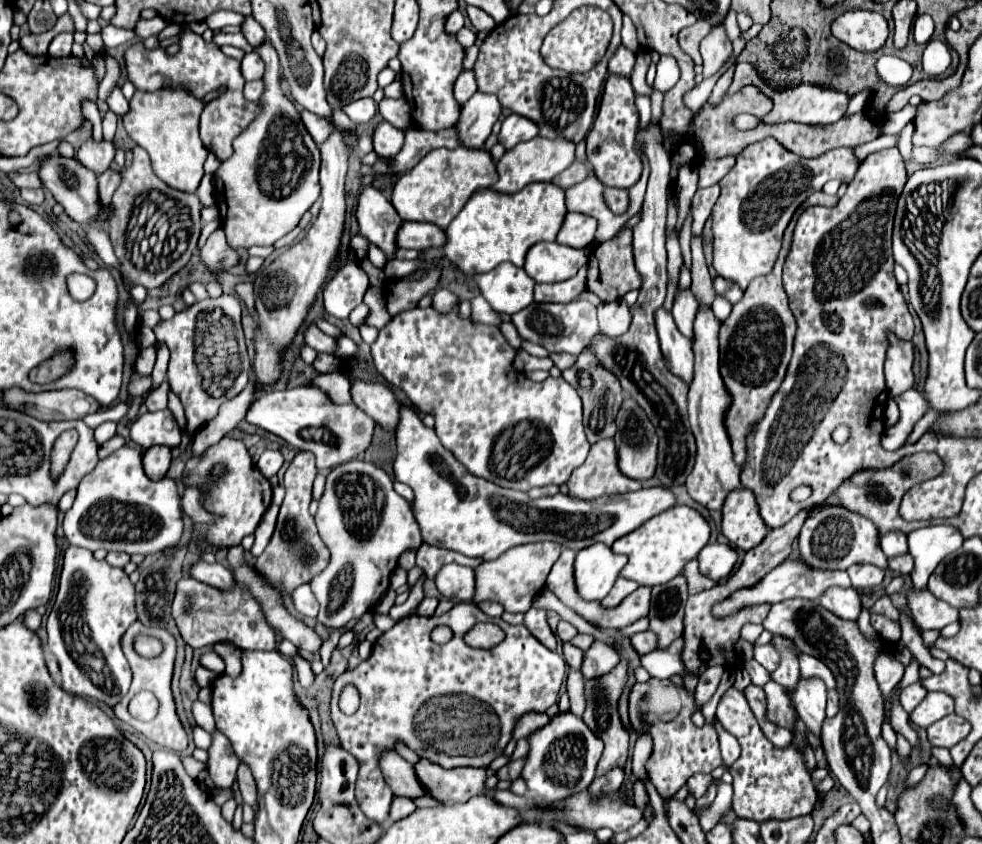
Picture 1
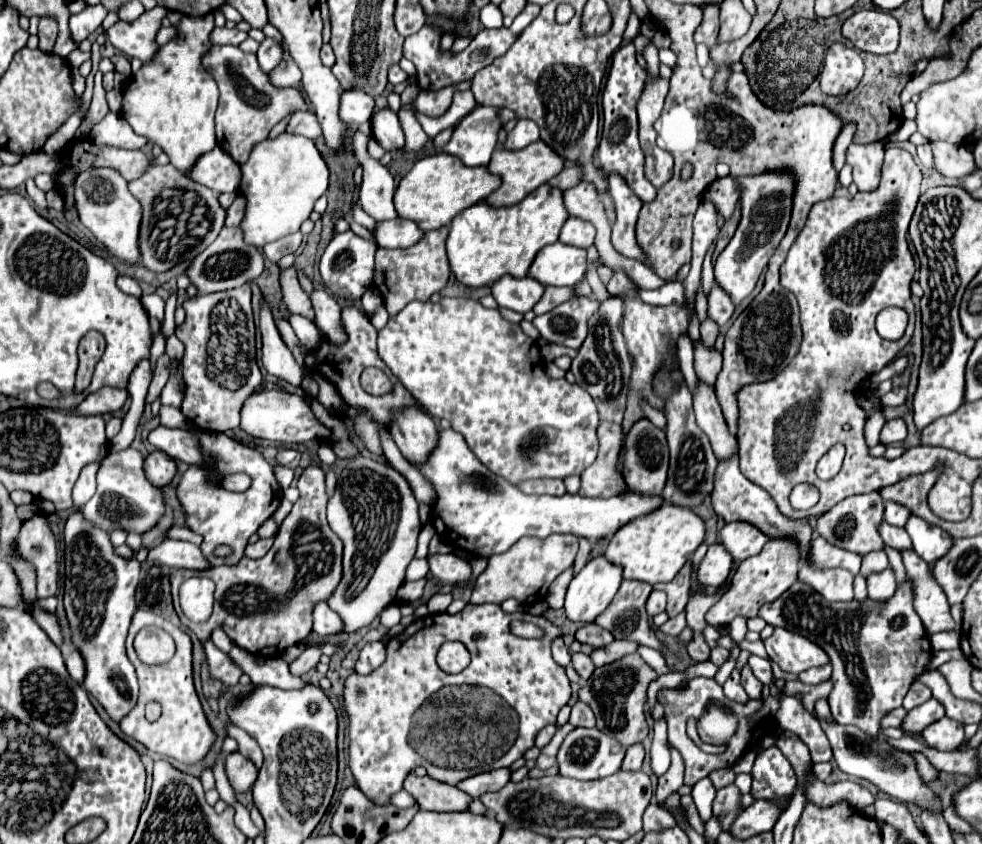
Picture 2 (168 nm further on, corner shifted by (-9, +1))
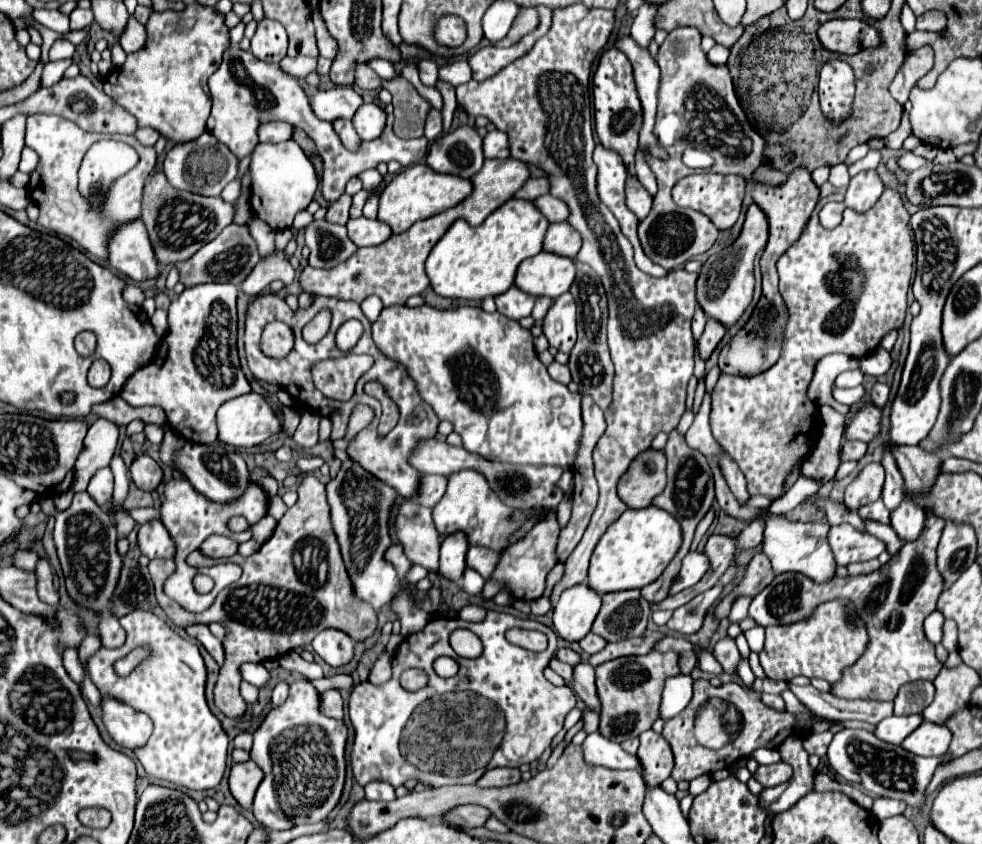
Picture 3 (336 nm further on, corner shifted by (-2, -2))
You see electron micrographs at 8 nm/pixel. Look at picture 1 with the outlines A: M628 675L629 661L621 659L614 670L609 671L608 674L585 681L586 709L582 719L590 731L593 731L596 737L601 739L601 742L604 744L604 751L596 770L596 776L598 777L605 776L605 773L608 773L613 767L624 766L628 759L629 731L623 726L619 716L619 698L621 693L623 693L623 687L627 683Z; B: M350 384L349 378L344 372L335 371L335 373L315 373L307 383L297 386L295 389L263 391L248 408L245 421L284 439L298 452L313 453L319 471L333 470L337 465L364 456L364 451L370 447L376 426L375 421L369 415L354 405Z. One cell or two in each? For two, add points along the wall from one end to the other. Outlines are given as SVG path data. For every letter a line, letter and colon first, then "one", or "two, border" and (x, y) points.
A: one
B: two, border (306, 383), (318, 387), (336, 403), (353, 404)

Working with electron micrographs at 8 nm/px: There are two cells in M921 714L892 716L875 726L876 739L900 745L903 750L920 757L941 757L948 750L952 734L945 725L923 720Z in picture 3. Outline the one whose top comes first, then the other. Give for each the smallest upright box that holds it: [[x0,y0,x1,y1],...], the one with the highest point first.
[[873,714,923,745],[900,720,952,757]]

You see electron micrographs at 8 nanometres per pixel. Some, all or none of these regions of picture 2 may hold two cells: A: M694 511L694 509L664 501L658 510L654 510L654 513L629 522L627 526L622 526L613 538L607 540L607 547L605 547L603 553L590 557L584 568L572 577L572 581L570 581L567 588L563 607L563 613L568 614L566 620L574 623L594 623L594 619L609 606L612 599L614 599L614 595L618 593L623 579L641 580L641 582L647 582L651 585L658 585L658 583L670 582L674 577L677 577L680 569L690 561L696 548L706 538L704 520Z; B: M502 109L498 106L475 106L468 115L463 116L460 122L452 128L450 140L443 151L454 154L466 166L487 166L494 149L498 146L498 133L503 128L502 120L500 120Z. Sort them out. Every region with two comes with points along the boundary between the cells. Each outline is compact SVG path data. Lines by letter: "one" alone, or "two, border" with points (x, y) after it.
A: two, border (603, 552), (607, 558), (621, 567), (623, 578)
B: one

